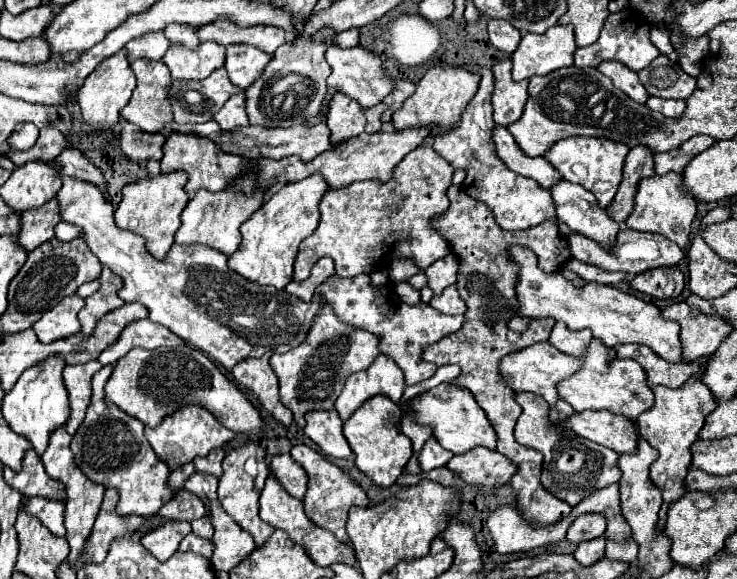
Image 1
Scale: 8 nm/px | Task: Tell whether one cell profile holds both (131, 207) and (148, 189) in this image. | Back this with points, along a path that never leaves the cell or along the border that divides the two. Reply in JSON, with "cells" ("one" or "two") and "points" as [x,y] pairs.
{"cells":"one","points":[[138,198]]}

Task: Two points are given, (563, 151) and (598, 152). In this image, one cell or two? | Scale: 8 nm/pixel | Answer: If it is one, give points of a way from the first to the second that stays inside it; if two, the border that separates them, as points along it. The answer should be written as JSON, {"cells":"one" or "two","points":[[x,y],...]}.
{"cells":"one","points":[[570,152]]}

